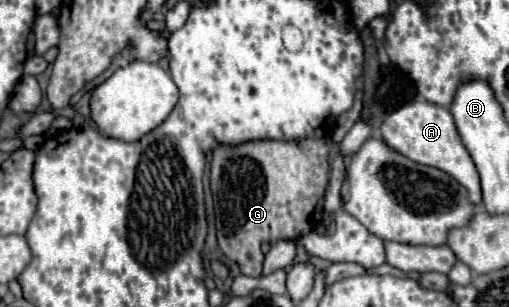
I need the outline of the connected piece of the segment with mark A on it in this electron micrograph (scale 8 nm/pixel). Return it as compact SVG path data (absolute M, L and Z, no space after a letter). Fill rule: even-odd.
M412 101L396 109L380 127L382 139L398 153L410 157L412 161L418 161L420 165L436 167L440 171L446 171L450 177L454 177L462 187L468 189L468 199L472 205L482 203L482 189L480 189L480 177L476 171L476 165L472 163L470 153L466 153L466 147L462 145L458 131L454 129L454 119L450 117L448 107L440 107L428 101Z

